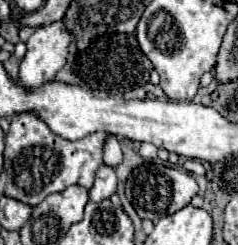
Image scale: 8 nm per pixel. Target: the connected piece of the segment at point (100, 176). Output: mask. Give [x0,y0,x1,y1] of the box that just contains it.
[89,165,117,203]

